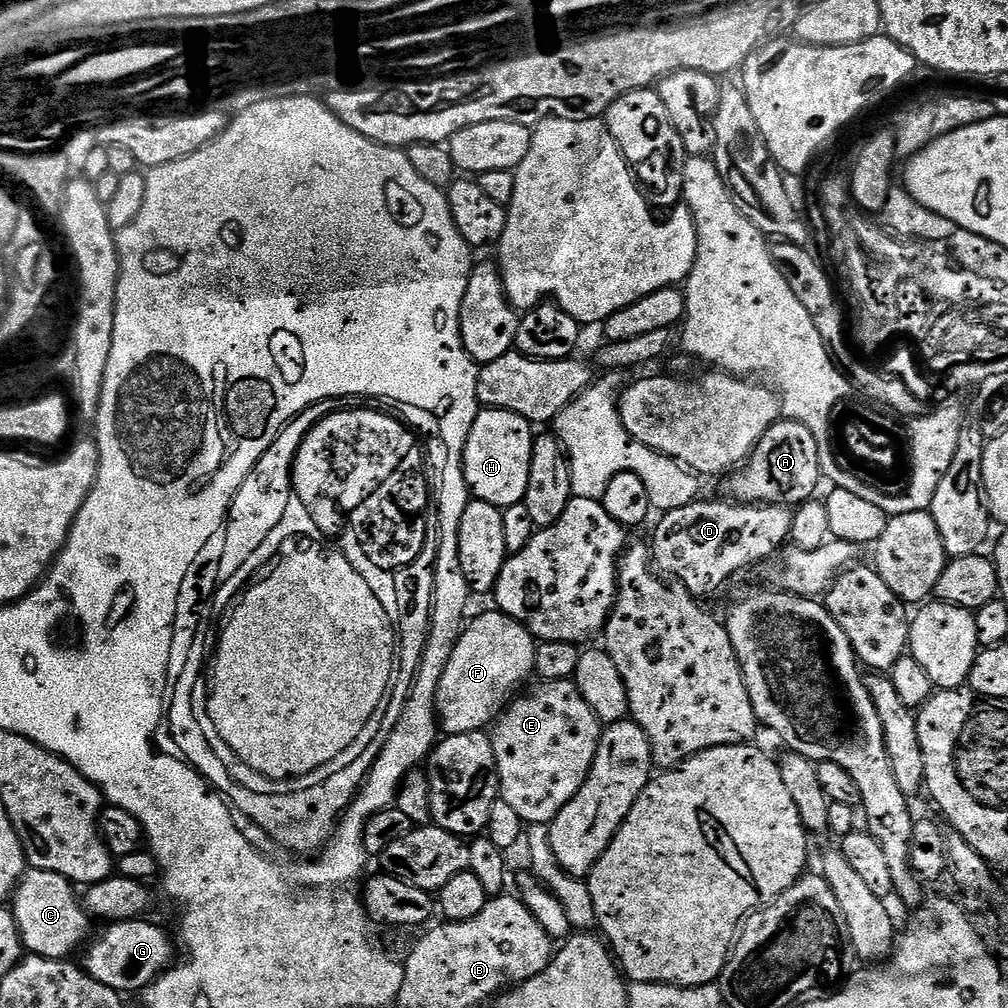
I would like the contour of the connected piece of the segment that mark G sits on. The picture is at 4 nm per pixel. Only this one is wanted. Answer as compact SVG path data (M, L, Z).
M148 918L117 920L105 928L108 929L96 941L93 939L87 945L88 953L86 948L82 967L90 974L90 978L102 982L102 986L110 986L110 990L121 994L143 993L149 984L177 963L177 945L172 945L167 934L158 925L151 924Z

